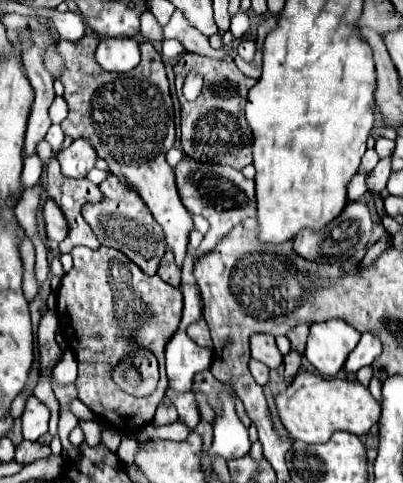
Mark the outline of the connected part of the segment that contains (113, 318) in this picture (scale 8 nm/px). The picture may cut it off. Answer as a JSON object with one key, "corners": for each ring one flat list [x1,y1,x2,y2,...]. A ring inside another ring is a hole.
{"corners":[[76,246,70,256,74,258,74,266,60,282,56,314,60,314,60,332,78,362,78,400,122,434,134,434,142,424,154,418,154,412,164,398,168,386,164,374,164,344,182,320,182,292,162,282,158,276,146,276,122,252,108,246,100,246,98,250],[136,332,142,334,140,342,156,354,159,364,158,388,146,398,122,392,110,378,112,366,118,364,118,360,130,352,128,346,136,342,130,340]]}

